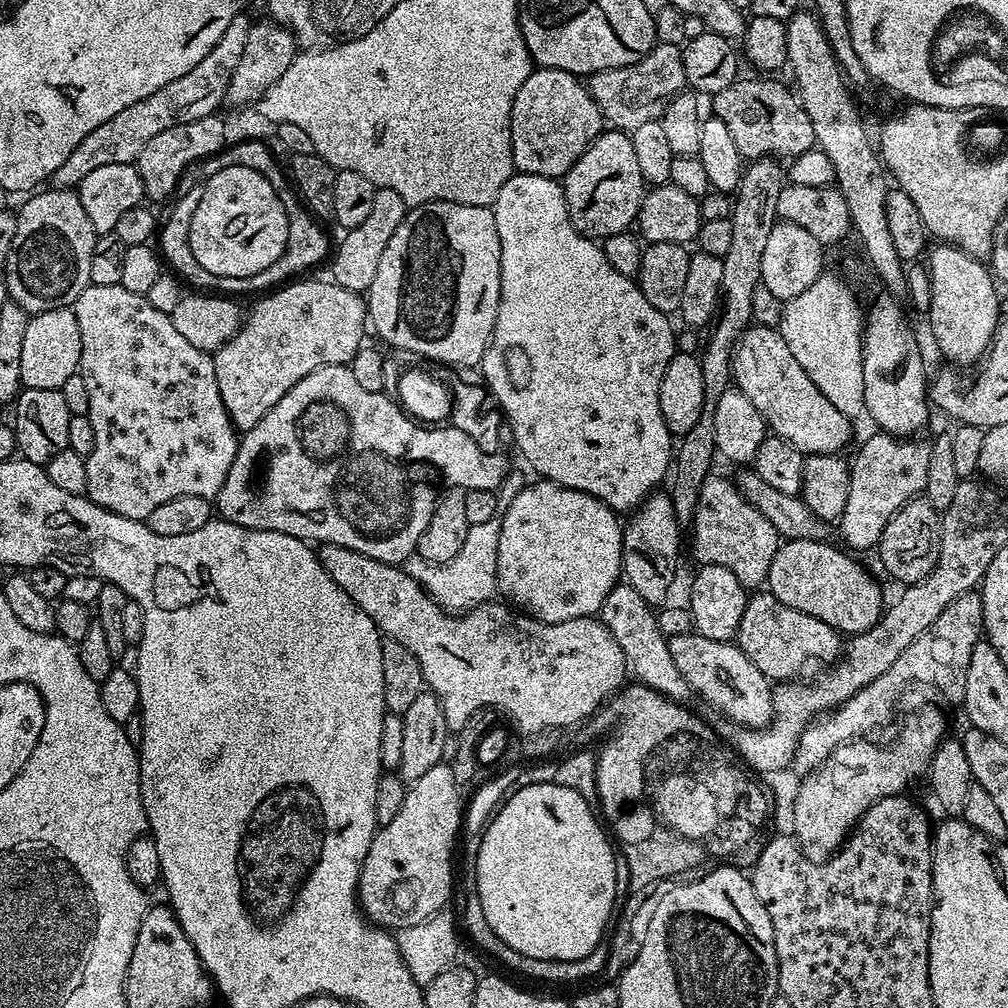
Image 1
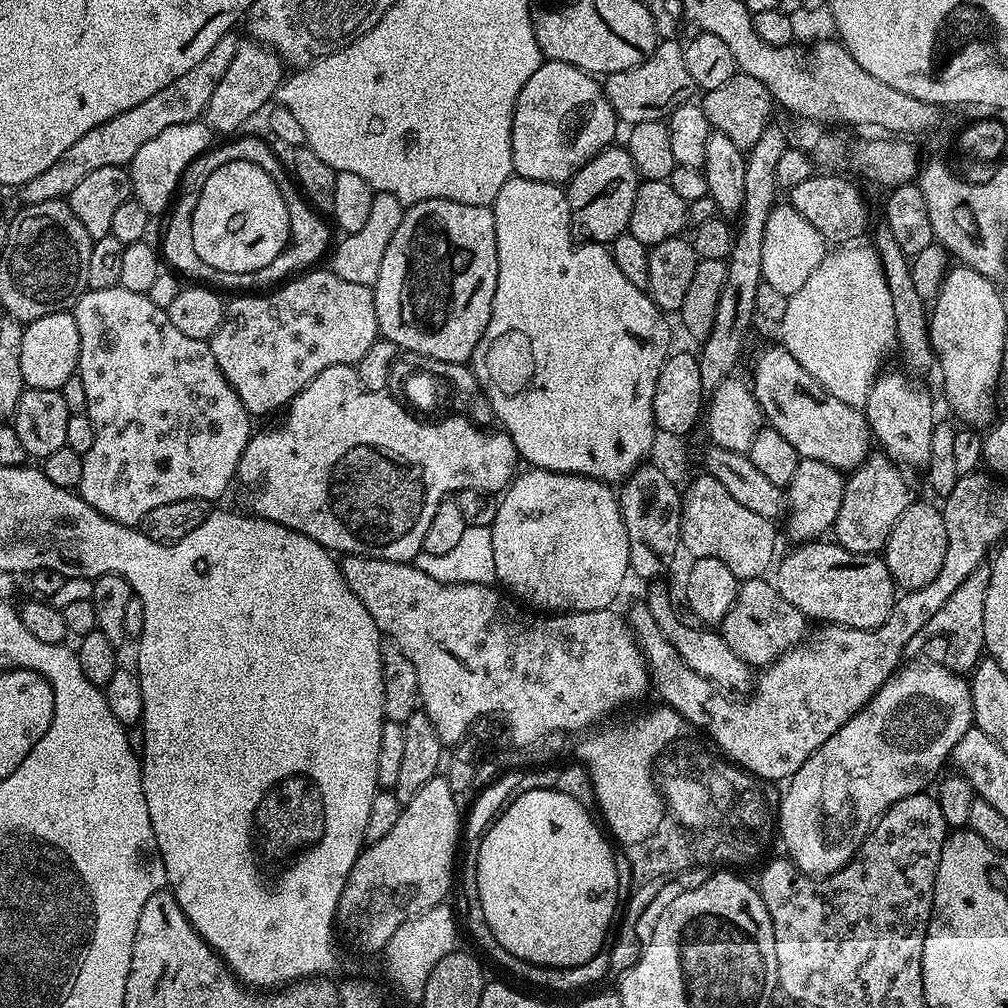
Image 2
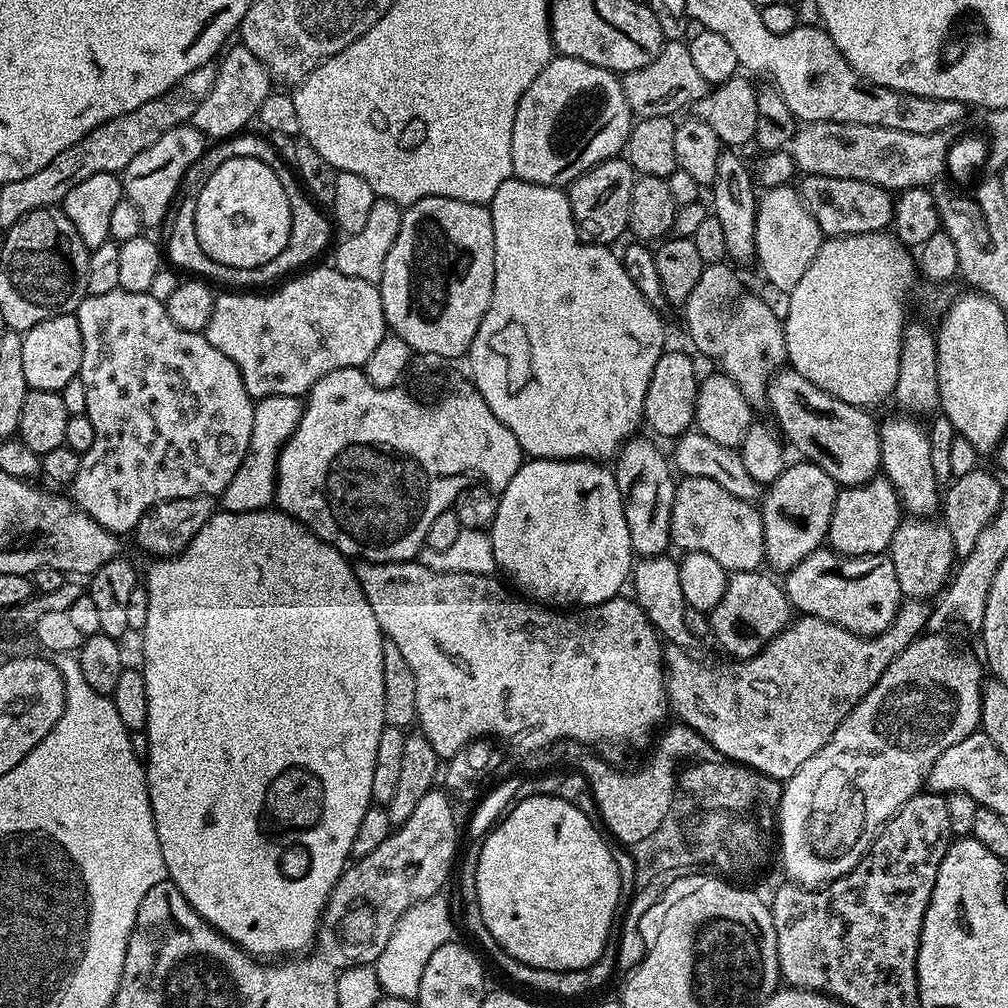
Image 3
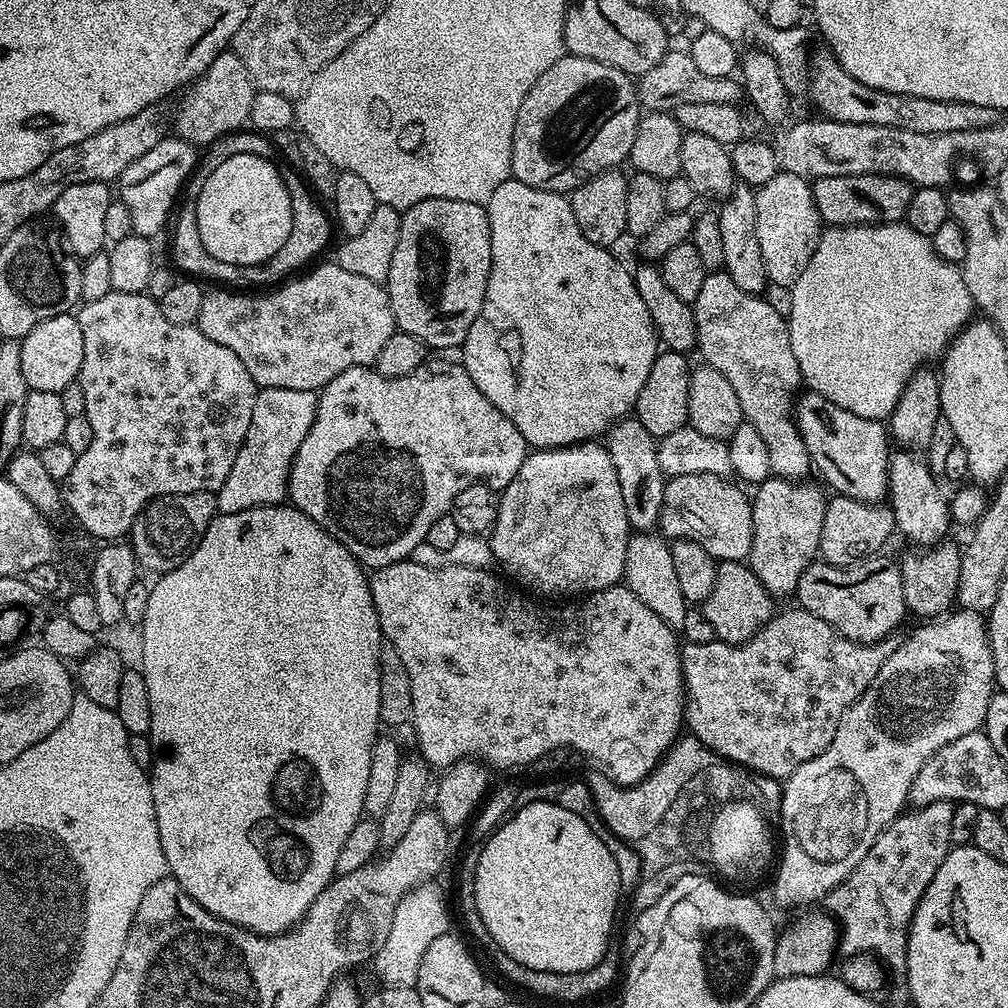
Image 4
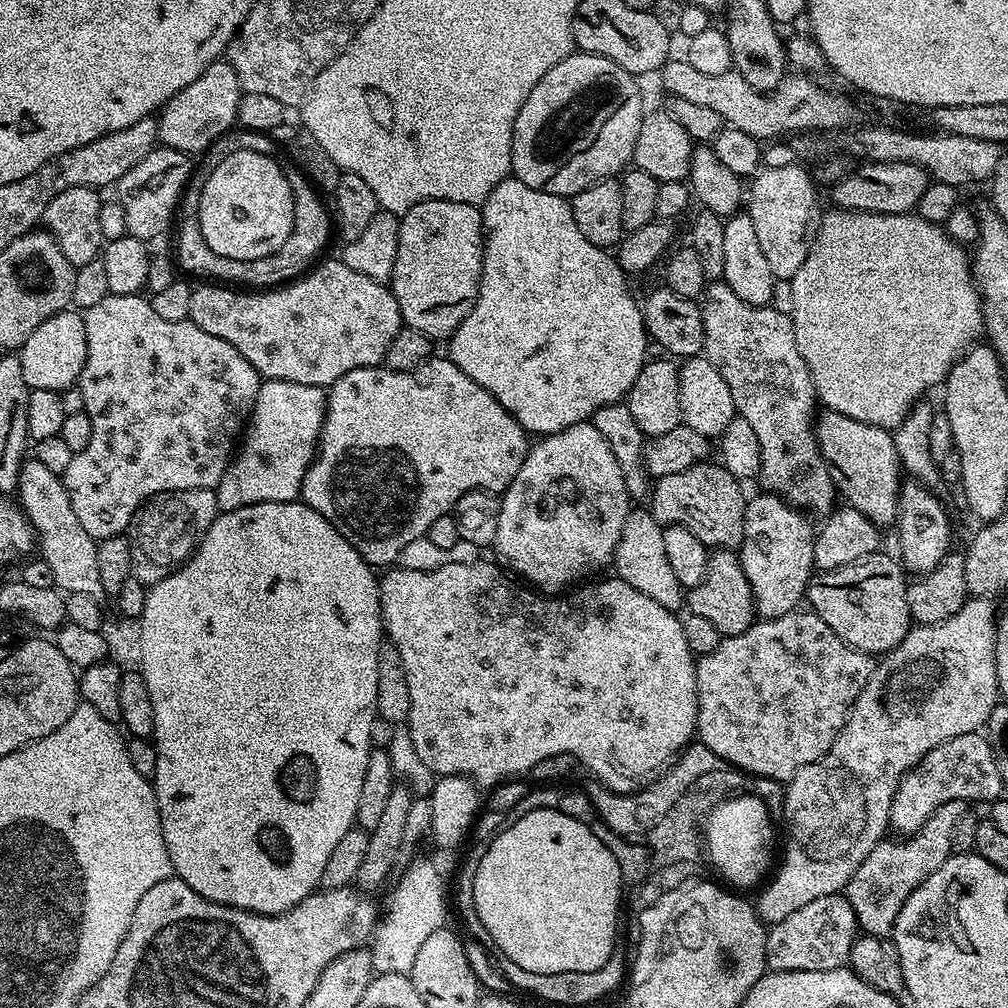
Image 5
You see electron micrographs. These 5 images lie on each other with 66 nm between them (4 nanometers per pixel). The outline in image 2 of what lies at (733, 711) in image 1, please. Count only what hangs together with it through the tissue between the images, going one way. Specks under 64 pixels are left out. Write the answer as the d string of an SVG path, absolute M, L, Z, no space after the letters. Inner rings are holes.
M660 582L653 583L649 588L652 589L648 592L646 603L650 614L654 614L654 622L658 622L658 630L662 630L662 634L666 634L670 646L674 646L674 650L678 650L682 662L686 662L686 666L690 666L690 670L694 670L694 674L706 678L725 693L747 693L754 680L749 664L742 662L738 658L738 654L734 654L734 650L730 650L730 646L726 646L724 640L717 638L713 633L712 637L708 633L711 631L691 629L683 625L677 605L672 605L671 594L660 585Z

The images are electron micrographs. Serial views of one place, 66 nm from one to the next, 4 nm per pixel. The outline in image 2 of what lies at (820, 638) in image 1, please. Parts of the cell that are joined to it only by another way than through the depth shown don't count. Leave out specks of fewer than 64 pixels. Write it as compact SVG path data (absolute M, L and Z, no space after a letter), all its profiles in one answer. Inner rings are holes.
M757 578L745 580L737 587L734 606L730 606L726 618L718 626L718 636L726 642L726 646L730 646L730 650L734 650L734 654L738 654L742 662L753 669L763 670L783 652L789 652L793 646L801 643L809 631L808 627L809 621L797 608L790 606L786 598L782 598L775 583Z

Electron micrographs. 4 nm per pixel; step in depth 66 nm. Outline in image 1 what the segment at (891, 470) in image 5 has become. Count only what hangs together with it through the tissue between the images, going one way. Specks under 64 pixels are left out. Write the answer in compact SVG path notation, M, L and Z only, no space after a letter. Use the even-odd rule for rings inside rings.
M748 328L732 353L731 379L735 387L754 402L754 410L762 414L765 425L805 456L840 454L851 442L853 421L810 382L810 374L798 366L798 358L790 354L786 338L776 328Z

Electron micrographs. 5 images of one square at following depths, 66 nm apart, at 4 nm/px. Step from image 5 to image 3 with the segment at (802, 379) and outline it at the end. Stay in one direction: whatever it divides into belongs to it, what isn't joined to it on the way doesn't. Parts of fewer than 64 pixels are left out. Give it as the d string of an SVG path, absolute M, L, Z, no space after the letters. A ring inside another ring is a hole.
M725 262L723 264L705 264L702 270L702 278L698 278L698 283L694 285L694 291L690 294L690 298L686 298L686 302L682 305L682 312L684 312L684 324L688 327L688 336L692 339L692 344L704 356L709 356L710 359L716 360L715 367L723 372L725 376L729 376L735 384L742 390L742 398L746 398L746 402L752 405L753 409L760 410L764 408L768 398L768 383L777 372L785 367L788 359L788 351L786 350L786 338L783 334L777 335L776 340L772 340L772 331L777 331L778 321L774 314L770 312L769 307L760 300L759 295L752 294L747 296L746 293L740 292L740 280L736 277L737 269L731 263Z

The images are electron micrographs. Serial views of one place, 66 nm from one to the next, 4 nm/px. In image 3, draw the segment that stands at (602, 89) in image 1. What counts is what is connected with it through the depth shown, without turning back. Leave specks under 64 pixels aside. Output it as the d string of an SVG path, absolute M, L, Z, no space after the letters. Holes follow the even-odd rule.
M684 40L667 41L658 58L650 62L650 66L642 66L642 70L623 73L622 83L626 102L630 106L633 117L641 120L655 116L675 117L679 108L687 109L710 91L706 78L698 74L694 61L690 59L690 50Z

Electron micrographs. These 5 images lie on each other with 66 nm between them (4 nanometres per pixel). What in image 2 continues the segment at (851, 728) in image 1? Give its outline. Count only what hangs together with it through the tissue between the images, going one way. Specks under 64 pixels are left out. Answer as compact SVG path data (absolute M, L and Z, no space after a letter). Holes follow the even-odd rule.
M982 566L942 602L942 610L914 634L908 643L908 652L920 654L923 648L928 648L926 652L929 659L935 660L937 664L946 666L952 672L961 674L971 673L972 669L980 663L984 647L984 619L986 618L986 590L990 582L990 567Z

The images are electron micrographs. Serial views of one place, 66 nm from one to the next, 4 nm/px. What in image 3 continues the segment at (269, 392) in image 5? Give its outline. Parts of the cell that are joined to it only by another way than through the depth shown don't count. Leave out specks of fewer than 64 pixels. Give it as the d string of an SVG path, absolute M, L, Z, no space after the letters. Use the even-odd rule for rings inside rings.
M271 396L255 401L254 430L250 434L250 446L242 466L230 478L230 486L222 494L223 511L258 512L267 509L276 498L276 463L284 444L300 425L304 405L299 396Z

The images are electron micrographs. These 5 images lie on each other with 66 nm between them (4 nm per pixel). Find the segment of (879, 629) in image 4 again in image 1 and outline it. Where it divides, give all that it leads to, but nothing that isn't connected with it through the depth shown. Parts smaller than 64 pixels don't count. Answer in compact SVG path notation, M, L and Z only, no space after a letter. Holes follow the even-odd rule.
M784 540L774 554L774 562L770 562L766 588L778 602L786 602L786 606L826 622L826 626L841 634L865 632L884 614L884 592L855 560L857 557L840 548L823 540Z

